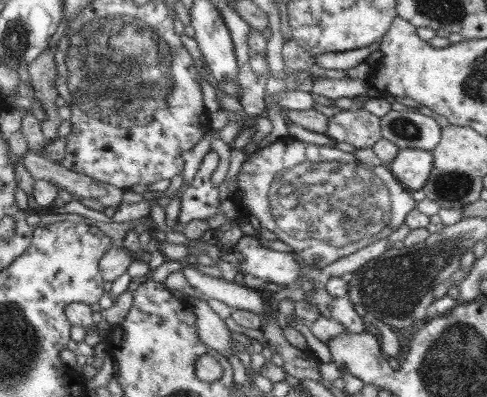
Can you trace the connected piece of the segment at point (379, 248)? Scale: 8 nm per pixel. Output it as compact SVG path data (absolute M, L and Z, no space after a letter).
M387 238L376 240L374 243L363 247L359 251L346 255L318 270L322 271L323 279L342 277L342 275L348 275L348 273L356 273L360 269L364 269L365 265L370 261L382 257L387 252L386 246Z

